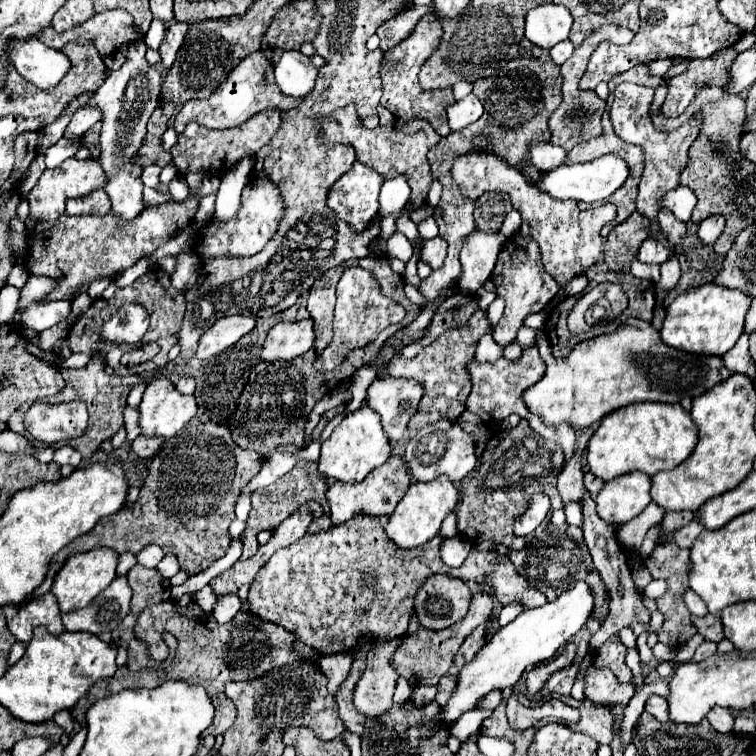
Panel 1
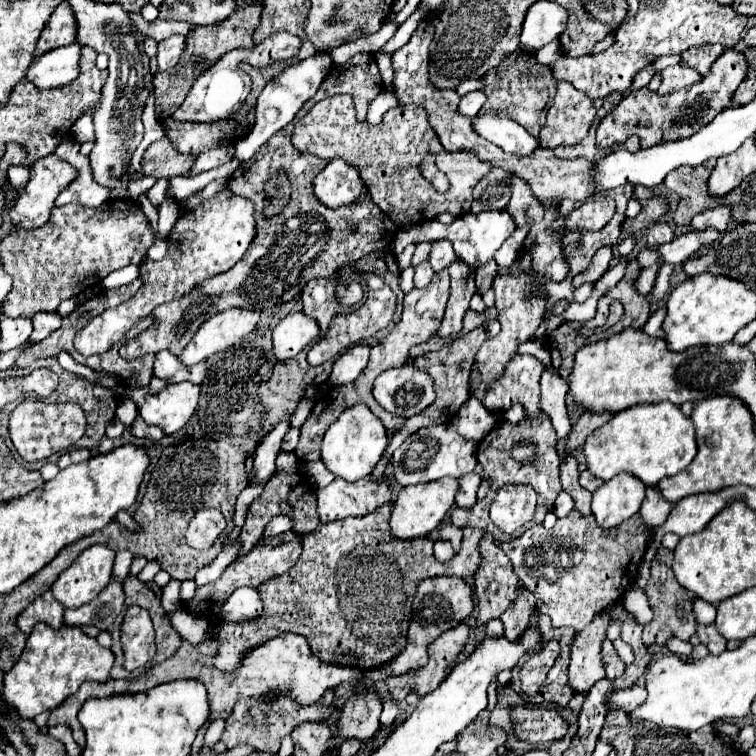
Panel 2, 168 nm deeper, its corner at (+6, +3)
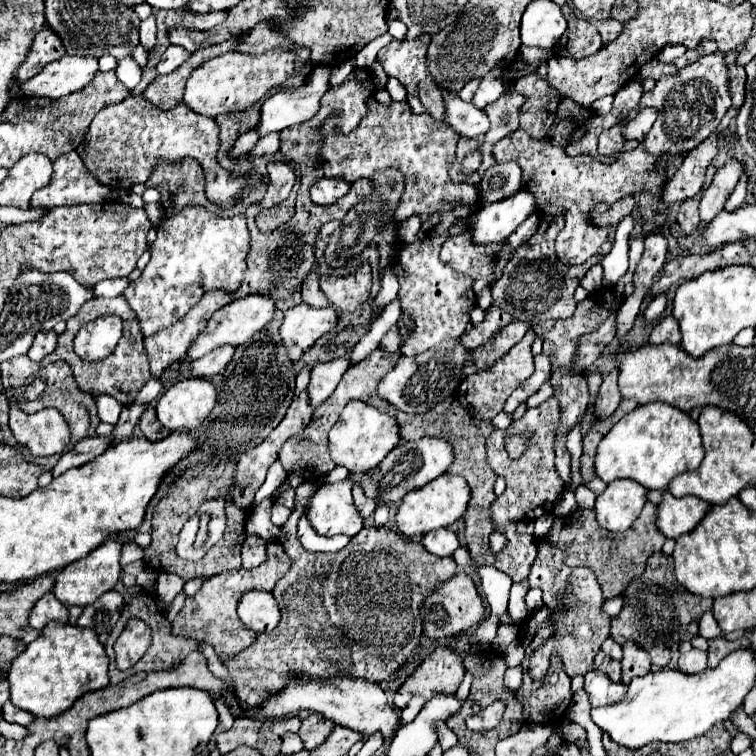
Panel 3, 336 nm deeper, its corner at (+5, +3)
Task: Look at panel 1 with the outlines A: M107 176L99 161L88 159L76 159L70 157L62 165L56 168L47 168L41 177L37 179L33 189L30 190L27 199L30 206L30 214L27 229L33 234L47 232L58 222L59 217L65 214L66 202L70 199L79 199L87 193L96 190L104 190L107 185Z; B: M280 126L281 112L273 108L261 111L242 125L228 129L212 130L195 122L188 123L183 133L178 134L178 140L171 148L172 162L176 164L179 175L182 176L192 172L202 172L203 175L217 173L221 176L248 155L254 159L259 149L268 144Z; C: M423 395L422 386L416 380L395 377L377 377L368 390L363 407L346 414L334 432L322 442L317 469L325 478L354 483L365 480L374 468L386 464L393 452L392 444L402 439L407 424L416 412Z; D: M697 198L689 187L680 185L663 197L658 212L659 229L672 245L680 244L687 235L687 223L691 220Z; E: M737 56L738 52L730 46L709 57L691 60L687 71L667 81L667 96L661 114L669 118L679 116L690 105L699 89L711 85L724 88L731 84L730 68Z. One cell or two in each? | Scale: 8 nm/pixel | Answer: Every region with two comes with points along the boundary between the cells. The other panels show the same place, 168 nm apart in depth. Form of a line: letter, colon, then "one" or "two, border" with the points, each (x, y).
A: one
B: one
C: two, border (364, 405), (367, 405), (378, 414), (382, 430), (391, 444)
D: two, border (661, 208), (667, 208), (685, 222)
E: one

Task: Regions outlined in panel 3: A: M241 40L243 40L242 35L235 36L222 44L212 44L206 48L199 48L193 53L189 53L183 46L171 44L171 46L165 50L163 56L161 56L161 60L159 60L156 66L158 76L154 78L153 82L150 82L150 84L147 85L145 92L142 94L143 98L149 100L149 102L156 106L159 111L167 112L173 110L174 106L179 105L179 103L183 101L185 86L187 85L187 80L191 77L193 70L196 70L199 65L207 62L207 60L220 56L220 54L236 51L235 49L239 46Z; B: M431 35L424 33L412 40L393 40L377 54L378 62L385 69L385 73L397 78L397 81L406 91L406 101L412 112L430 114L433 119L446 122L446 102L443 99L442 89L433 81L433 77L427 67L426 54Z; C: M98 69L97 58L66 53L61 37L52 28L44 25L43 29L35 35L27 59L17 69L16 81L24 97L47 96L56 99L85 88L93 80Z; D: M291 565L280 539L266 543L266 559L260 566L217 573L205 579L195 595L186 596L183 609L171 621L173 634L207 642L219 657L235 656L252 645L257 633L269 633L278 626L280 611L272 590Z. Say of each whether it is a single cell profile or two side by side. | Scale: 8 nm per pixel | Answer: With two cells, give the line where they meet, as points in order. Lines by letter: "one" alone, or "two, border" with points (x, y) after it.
A: two, border (190, 53), (174, 70), (158, 74)
B: one
C: two, border (65, 53), (45, 64), (31, 77), (18, 82)
D: two, border (271, 592), (248, 589), (237, 599), (235, 613), (238, 619), (256, 633)

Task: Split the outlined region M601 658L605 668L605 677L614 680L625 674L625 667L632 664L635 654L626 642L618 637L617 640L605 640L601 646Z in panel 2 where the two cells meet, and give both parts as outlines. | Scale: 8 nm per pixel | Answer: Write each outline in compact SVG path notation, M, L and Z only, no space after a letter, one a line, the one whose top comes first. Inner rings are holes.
M618 637L617 640L613 640L613 646L614 651L618 654L618 657L624 661L626 666L632 664L635 659L635 654L629 644L626 644L626 642L621 640L621 637Z
M607 639L602 643L601 658L605 668L605 677L608 680L614 680L618 676L625 674L626 665L614 651L613 641Z

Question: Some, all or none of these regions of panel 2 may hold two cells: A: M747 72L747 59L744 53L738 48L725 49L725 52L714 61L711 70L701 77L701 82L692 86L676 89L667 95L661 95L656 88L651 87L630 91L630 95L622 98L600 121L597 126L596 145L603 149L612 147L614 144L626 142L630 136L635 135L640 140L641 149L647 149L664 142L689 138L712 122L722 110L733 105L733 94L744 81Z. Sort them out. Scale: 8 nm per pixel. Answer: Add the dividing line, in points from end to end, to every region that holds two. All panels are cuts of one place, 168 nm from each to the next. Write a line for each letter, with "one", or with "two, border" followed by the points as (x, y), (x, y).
A: one

